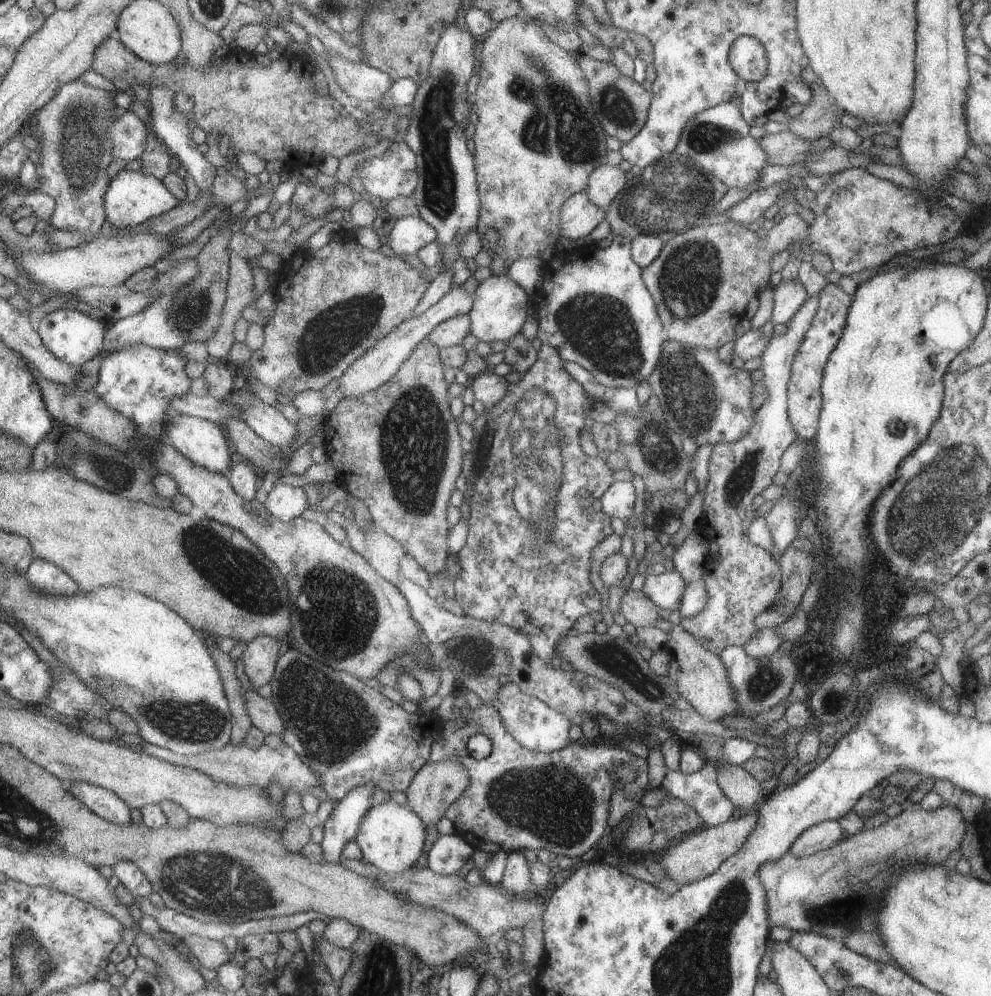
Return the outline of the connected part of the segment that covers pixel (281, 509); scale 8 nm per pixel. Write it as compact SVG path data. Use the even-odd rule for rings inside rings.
M275 484L263 505L272 516L284 522L300 517L304 510L310 508L304 486L294 487L287 484Z

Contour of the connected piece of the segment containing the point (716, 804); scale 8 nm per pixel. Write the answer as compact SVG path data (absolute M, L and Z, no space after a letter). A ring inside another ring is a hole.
M706 762L692 774L669 770L662 786L668 789L672 797L695 809L703 823L719 825L732 816L735 806L722 792L716 777L717 765Z

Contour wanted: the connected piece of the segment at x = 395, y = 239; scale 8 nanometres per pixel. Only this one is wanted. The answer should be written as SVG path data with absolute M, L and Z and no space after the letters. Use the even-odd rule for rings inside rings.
M404 217L397 219L392 232L388 235L395 254L417 254L418 250L429 242L437 240L437 230L422 217Z

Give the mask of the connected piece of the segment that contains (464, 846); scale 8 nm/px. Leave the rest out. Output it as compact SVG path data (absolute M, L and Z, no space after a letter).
M458 832L440 835L428 852L427 866L441 875L456 875L474 852L475 848Z

